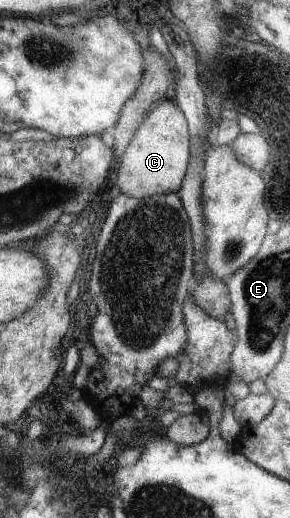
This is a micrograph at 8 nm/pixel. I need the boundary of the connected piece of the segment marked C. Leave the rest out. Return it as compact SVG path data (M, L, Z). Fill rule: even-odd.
M170 95L145 116L126 147L122 161L117 165L116 186L124 195L143 199L152 195L179 190L190 158L190 137L186 117Z

